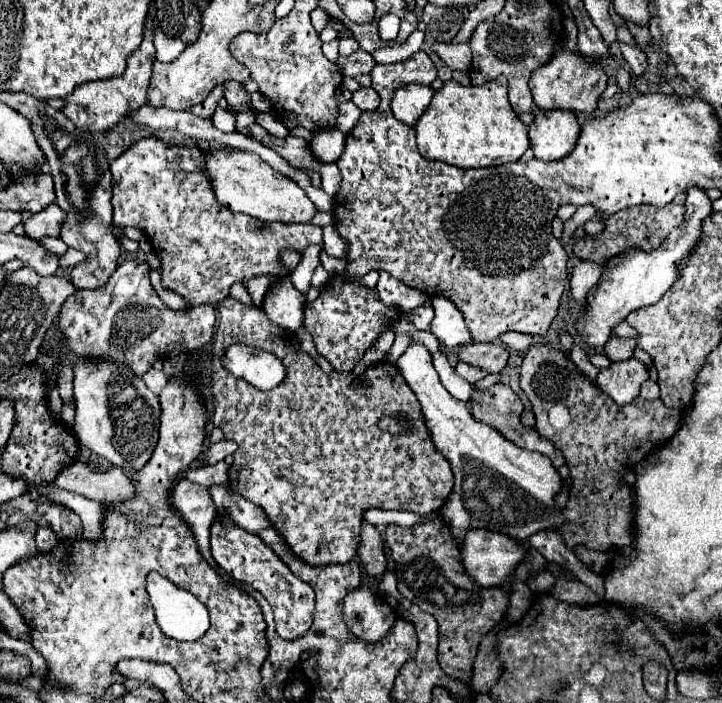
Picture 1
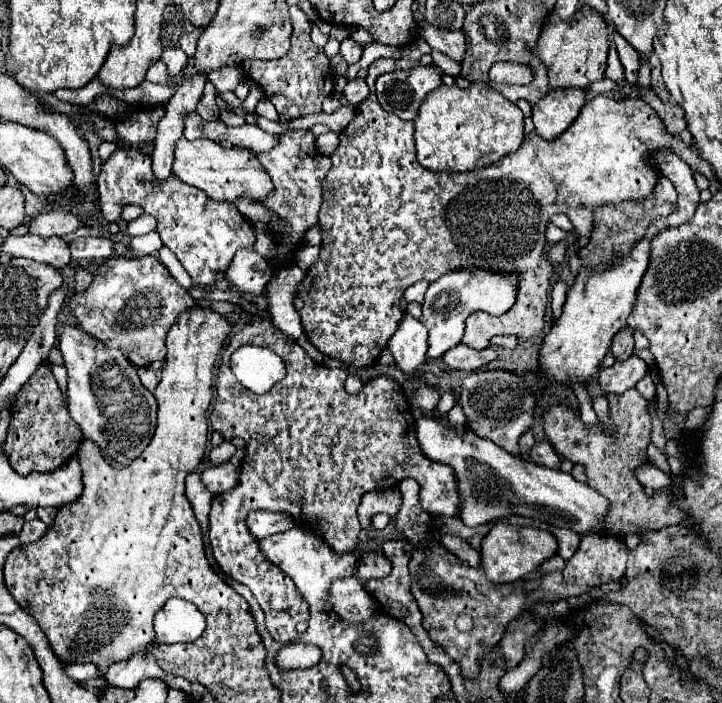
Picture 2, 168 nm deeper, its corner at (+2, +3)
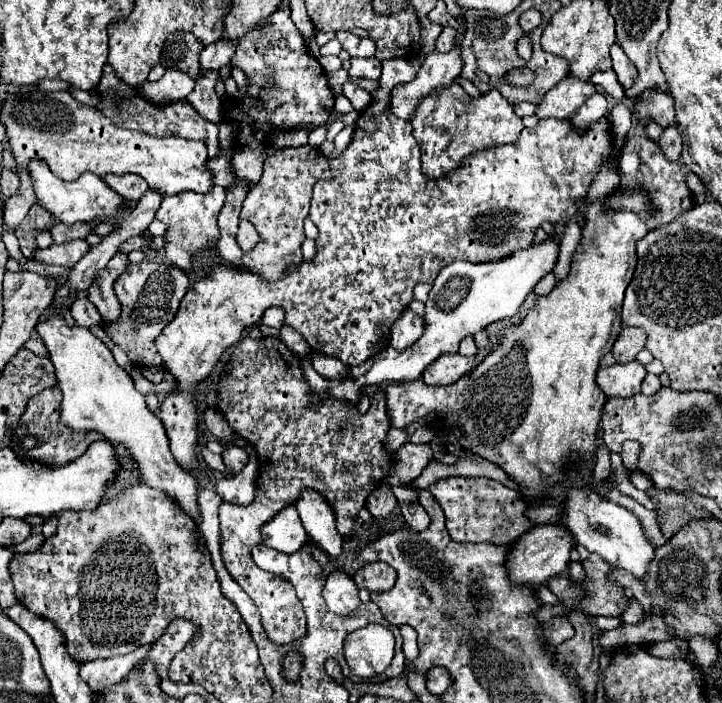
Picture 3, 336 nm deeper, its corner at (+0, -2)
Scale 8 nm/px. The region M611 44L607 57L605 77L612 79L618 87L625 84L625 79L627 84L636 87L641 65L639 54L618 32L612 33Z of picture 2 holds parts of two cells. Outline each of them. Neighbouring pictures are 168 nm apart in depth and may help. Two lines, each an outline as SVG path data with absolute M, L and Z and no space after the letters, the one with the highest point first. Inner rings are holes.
M618 32L612 33L611 44L615 47L621 66L624 68L627 84L636 87L641 65L639 54L633 50L632 45L625 41Z
M611 46L607 57L605 77L612 79L618 87L625 84L624 68L621 66L615 47Z

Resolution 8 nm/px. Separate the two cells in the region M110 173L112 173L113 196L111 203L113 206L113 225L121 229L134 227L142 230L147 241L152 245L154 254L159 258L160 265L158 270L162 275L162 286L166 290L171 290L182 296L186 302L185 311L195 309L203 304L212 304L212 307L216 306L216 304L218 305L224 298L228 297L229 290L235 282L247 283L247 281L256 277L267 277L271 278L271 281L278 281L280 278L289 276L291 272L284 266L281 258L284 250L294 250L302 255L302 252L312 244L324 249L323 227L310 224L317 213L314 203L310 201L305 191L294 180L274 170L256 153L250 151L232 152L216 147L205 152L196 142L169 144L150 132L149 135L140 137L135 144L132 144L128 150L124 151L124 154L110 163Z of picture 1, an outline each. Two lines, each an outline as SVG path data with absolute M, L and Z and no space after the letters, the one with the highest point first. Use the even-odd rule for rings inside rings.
M154 134L144 135L124 151L124 154L110 163L112 173L113 225L121 229L139 228L152 245L158 256L162 286L182 296L186 309L195 309L203 304L218 305L228 297L235 282L247 283L256 277L271 278L278 281L289 276L290 270L282 262L284 250L294 250L303 254L310 245L324 249L323 227L314 224L284 224L278 221L268 222L228 210L218 202L204 167L205 150L196 142L187 144L169 144Z
M214 147L205 152L204 167L216 199L228 210L284 224L310 224L316 216L316 206L305 191L294 180L274 170L256 153L232 152Z

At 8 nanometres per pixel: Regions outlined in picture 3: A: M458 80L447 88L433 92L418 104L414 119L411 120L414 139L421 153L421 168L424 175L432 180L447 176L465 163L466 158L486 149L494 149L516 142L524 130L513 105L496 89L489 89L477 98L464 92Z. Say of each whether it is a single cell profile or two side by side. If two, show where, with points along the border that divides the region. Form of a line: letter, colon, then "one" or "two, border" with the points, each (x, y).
A: one

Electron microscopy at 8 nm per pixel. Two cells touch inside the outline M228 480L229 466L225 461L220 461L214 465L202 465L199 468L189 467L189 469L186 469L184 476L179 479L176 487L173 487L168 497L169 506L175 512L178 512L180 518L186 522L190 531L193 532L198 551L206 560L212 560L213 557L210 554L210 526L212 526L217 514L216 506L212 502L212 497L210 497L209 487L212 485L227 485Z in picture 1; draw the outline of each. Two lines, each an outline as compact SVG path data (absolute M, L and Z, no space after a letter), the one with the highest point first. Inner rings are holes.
M225 461L214 465L189 467L184 473L184 479L209 489L212 485L227 485L229 480L229 466Z
M180 478L176 487L173 487L168 497L169 506L184 522L198 545L198 551L206 560L212 560L210 554L210 533L214 518L216 518L217 509L210 497L209 489Z

